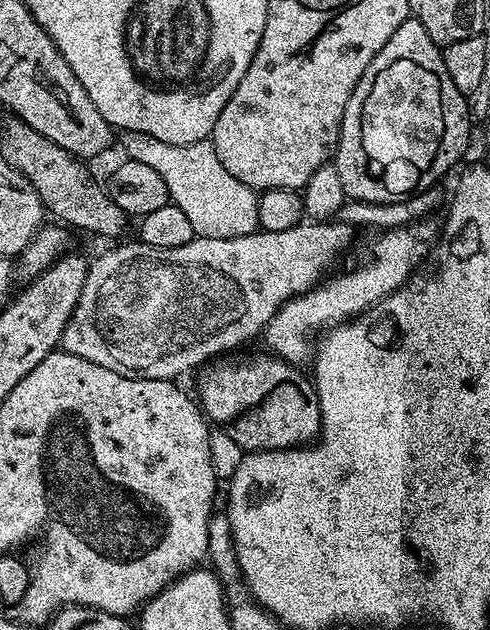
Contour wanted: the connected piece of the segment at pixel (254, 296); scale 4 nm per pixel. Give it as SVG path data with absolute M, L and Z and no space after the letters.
M300 222L291 229L273 230L272 232L256 230L253 233L233 238L195 236L193 240L185 242L184 245L172 248L162 248L142 242L119 244L116 248L101 253L96 260L92 259L88 263L85 286L81 286L81 298L77 298L77 306L63 331L62 351L77 354L77 358L85 358L89 362L97 362L97 366L105 366L105 370L113 370L117 374L129 378L174 381L179 378L175 376L181 375L182 372L191 372L198 364L206 365L208 362L222 357L219 356L222 352L227 352L230 348L241 347L246 340L251 339L258 332L260 335L273 318L273 314L277 314L277 310L281 310L281 306L285 306L285 302L289 302L295 296L300 296L302 292L308 292L336 267L336 265L334 266L335 259L350 246L351 234L353 234L353 228L340 222Z

